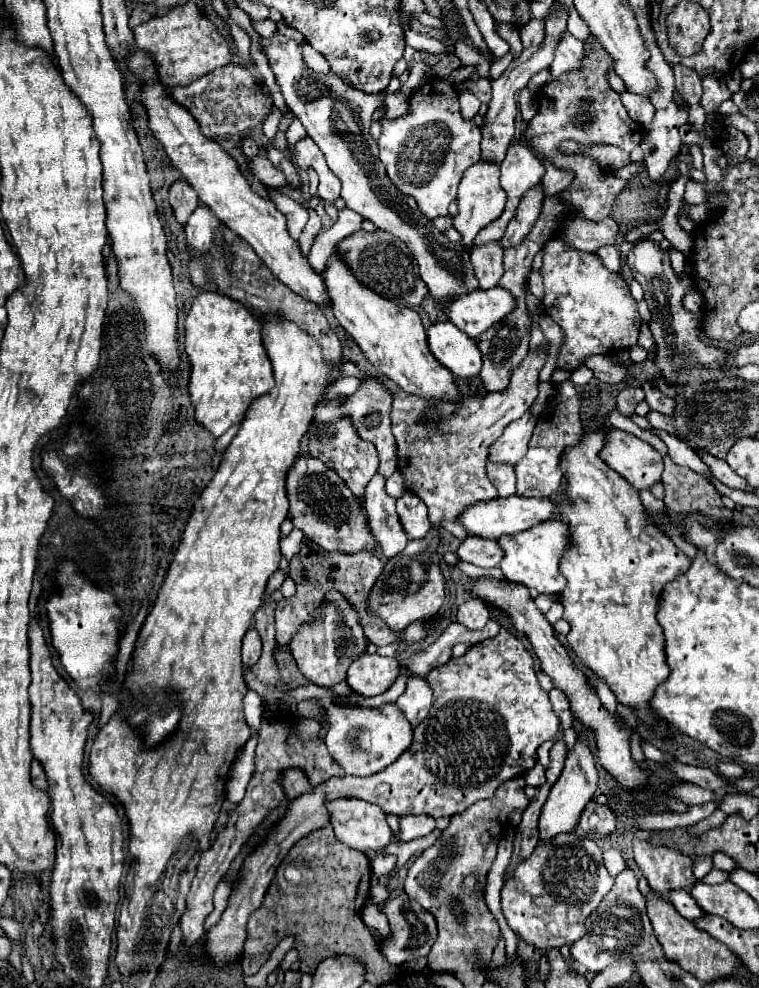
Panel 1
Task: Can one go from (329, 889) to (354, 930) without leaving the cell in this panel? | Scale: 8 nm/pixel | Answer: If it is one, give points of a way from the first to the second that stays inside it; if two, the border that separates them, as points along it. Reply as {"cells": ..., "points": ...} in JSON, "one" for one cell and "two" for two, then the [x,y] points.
{"cells":"one","points":[[341,918]]}

